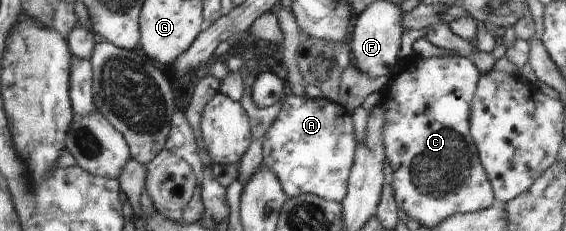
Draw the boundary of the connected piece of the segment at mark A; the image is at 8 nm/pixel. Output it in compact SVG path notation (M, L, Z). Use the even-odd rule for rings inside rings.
M287 92L278 116L261 140L263 165L275 172L288 198L299 194L313 194L320 198L342 203L355 153L356 140L352 115L345 106L325 97L308 98Z

